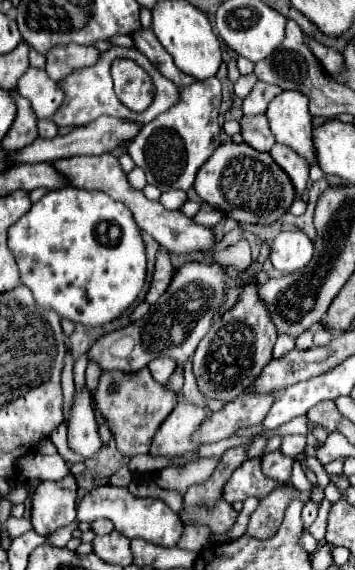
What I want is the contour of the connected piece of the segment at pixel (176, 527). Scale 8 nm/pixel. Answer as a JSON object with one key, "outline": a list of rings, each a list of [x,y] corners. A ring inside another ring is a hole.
{"outline":[[[100,486],[100,488],[92,490],[90,494],[86,494],[82,498],[82,502],[78,504],[78,520],[80,522],[94,522],[98,518],[112,520],[114,528],[120,534],[128,536],[128,538],[144,538],[144,540],[148,540],[152,544],[158,544],[158,546],[164,546],[164,548],[176,546],[178,538],[181,537],[183,532],[183,526],[180,524],[178,515],[161,499],[151,497],[136,498],[126,488],[116,488],[116,486]],[[128,502],[132,502],[132,508],[130,508]]]}

